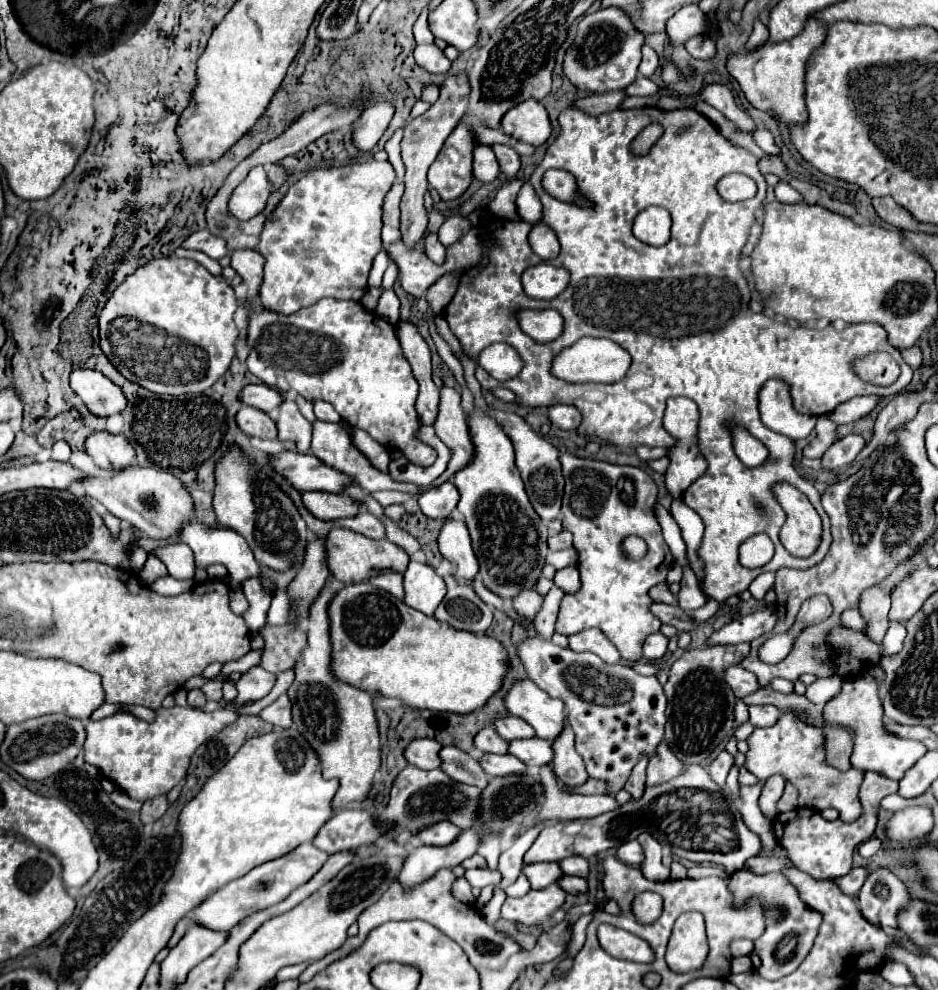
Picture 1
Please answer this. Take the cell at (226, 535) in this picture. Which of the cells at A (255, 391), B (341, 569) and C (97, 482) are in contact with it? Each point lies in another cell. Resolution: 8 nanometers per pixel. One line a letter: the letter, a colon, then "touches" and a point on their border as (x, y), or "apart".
A: apart
B: apart
C: touches (167, 537)

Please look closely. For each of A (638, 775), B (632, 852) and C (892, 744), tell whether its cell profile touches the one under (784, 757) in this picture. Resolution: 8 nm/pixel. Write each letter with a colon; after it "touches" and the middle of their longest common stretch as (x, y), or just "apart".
A: apart
B: apart
C: touches (858, 769)

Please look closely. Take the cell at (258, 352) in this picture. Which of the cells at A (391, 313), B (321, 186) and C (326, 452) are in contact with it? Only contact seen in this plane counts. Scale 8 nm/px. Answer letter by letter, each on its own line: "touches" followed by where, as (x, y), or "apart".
A: touches (384, 319)
B: touches (305, 306)
C: touches (348, 422)

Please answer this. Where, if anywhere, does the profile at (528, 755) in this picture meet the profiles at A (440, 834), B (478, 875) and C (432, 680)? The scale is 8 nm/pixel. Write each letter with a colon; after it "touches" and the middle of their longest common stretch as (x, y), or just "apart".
A: apart
B: apart
C: apart

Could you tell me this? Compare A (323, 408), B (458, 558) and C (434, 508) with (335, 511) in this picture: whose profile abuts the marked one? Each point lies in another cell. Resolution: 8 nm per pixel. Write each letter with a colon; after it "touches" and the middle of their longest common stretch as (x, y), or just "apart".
A: apart
B: apart
C: apart

